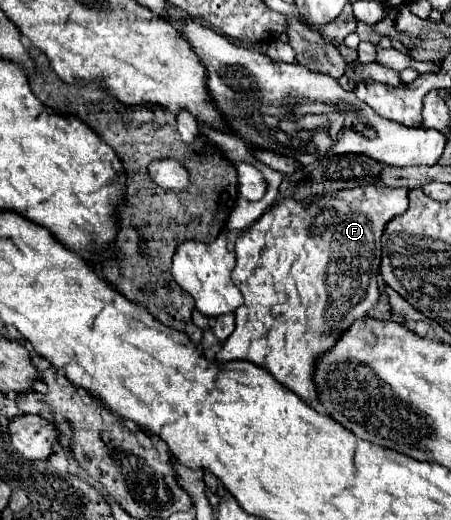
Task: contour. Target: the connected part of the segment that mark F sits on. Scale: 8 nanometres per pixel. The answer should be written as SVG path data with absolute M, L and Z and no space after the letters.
M368 185L340 189L334 195L324 195L312 201L296 201L288 197L274 203L236 239L236 267L232 271L232 281L244 295L244 303L234 311L236 329L224 341L216 359L220 363L232 359L252 361L270 371L308 405L316 401L316 387L312 383L314 359L326 353L354 319L364 317L376 305L380 297L376 277L382 253L382 229L392 217L406 211L406 195L408 189Z

